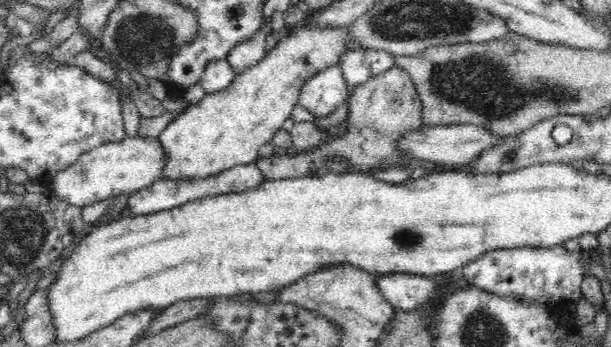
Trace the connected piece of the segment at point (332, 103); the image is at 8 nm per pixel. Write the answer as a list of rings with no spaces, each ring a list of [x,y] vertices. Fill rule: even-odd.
[[[336,65],[326,66],[306,77],[298,94],[298,103],[314,117],[328,117],[348,96],[347,80]]]

